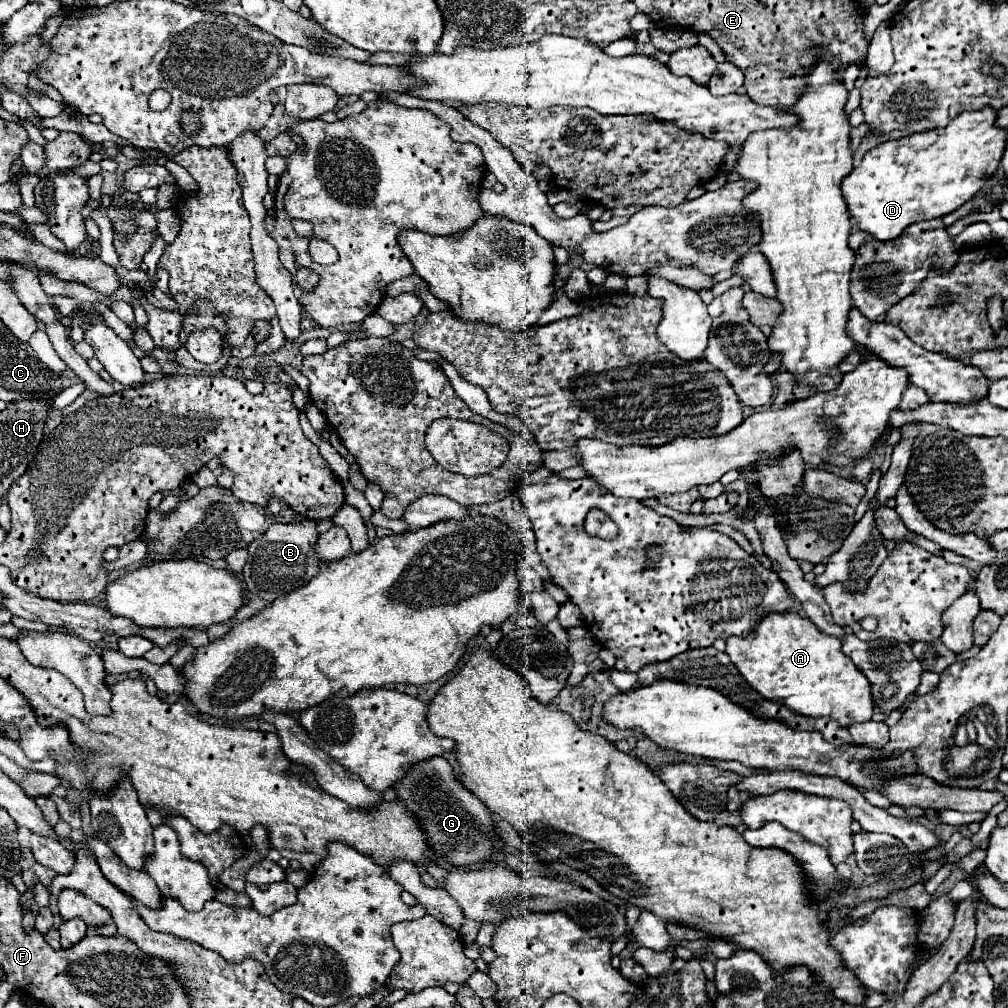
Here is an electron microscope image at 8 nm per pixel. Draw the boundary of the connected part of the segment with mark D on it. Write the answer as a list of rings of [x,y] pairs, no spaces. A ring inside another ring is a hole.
[[[991,106],[961,112],[945,128],[887,140],[869,150],[861,166],[841,180],[841,192],[855,224],[885,242],[915,222],[941,218],[969,202],[983,186],[983,178],[997,170],[1005,150],[1007,132],[995,126],[995,118],[997,112]]]

